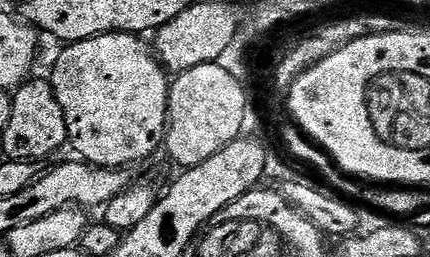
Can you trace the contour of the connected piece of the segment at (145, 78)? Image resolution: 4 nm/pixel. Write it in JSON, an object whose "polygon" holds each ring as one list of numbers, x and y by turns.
{"polygon":[[109,32,79,40,77,44,63,47,54,64,54,73,49,73,48,79,54,88,56,102,60,102,60,110,64,110,69,147,74,147,85,163,96,168,129,169,129,164,138,164,148,159,157,148,159,151,166,139,172,80,151,45,142,40,145,39,133,32]]}

